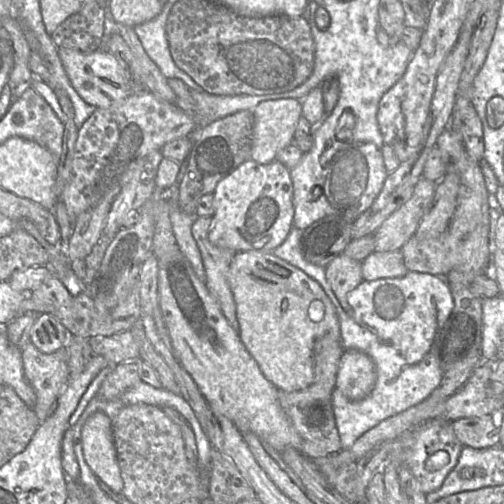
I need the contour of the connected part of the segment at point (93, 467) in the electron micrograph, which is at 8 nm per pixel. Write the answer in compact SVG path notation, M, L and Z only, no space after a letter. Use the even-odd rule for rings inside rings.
M95 412L81 429L83 457L95 477L116 494L123 490L117 453L113 441L113 422L103 412Z

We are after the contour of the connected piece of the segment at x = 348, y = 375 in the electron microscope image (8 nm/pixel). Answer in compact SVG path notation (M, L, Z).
M345 349L339 363L335 388L349 401L360 401L370 394L376 382L372 359L357 349Z

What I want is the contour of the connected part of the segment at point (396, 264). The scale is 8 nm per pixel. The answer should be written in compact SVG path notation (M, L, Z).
M400 250L373 252L362 261L362 277L365 281L382 278L399 278L407 274Z

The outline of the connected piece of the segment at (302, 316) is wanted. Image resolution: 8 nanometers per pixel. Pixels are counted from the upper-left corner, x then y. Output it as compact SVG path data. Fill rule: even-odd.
M248 251L234 255L228 283L236 304L239 337L263 375L279 390L294 392L307 388L314 379L314 349L321 338L338 339L340 323L329 297L320 284L300 269L271 252Z

